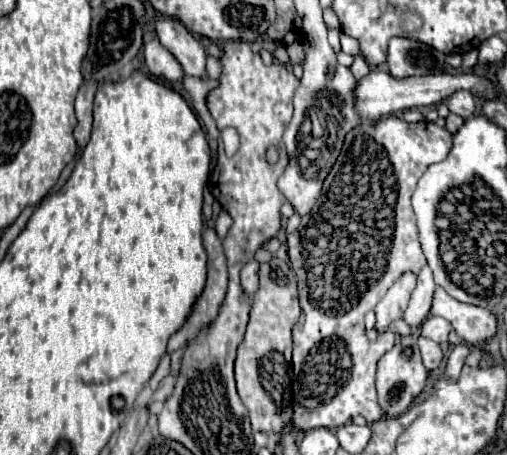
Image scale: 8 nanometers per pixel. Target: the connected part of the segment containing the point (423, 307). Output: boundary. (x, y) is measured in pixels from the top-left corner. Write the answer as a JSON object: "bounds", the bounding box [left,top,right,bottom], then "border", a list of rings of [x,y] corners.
{"bounds":[404,265,436,325],"border":[[[424,265],[420,271],[418,271],[418,285],[412,293],[412,299],[410,299],[410,305],[406,309],[406,315],[404,315],[404,321],[408,325],[420,325],[422,319],[428,317],[430,313],[430,303],[432,303],[432,295],[434,295],[436,284],[432,279],[432,269],[428,265]]]}

